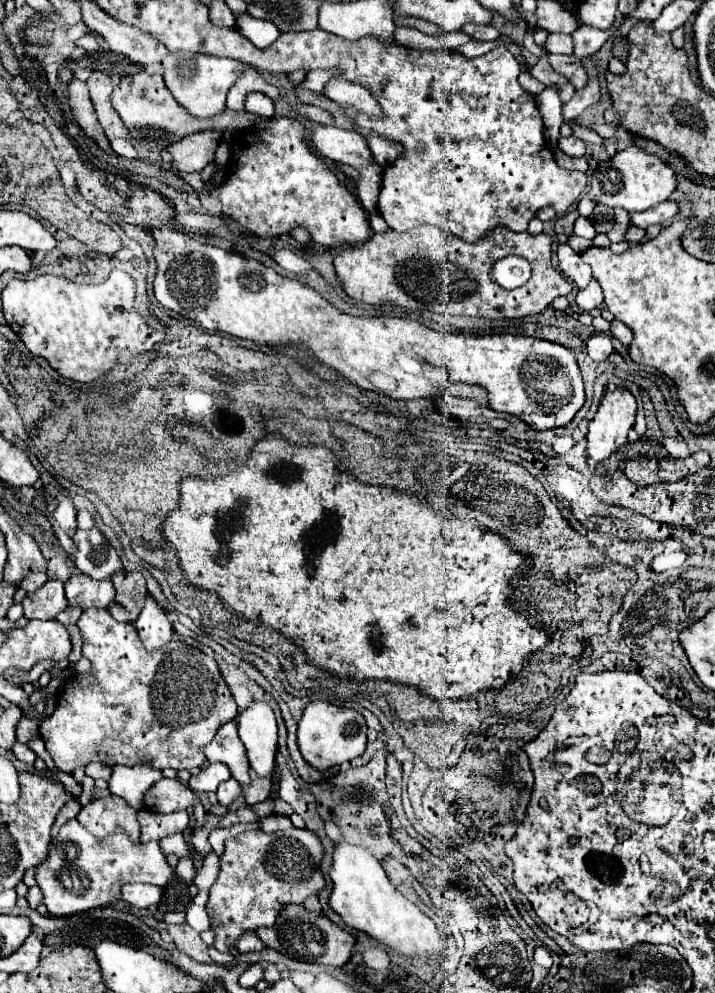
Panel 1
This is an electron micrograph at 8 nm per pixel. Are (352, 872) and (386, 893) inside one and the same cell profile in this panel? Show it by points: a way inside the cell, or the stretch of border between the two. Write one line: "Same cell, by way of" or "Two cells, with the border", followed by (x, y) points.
Same cell, by way of (367, 883)

